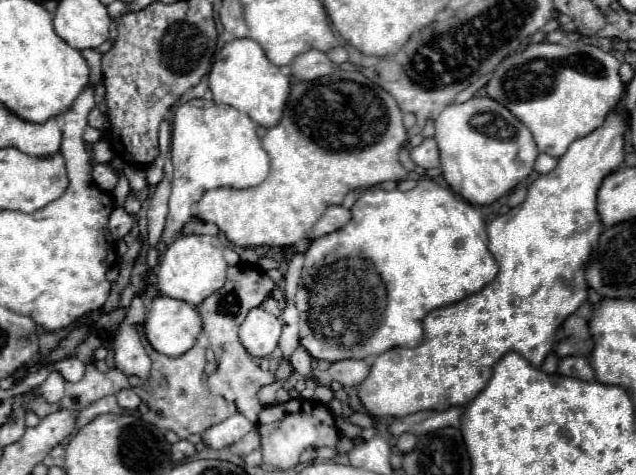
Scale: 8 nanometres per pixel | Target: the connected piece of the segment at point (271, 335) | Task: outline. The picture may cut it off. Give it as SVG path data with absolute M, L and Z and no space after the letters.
M255 307L243 321L239 339L253 357L267 357L277 349L281 329L283 323L279 317L263 311L263 307Z

